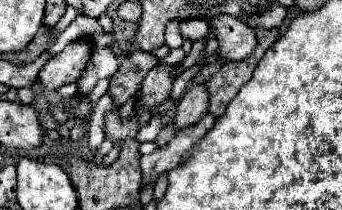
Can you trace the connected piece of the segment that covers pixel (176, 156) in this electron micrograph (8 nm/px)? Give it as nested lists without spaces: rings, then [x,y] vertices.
[[[206,113],[196,125],[182,129],[180,133],[174,135],[174,139],[164,147],[164,149],[156,149],[150,155],[142,155],[140,165],[142,165],[142,175],[144,175],[144,183],[142,189],[148,187],[150,183],[156,183],[156,179],[168,171],[172,171],[174,167],[178,167],[182,155],[192,149],[192,145],[196,141],[202,139],[204,133],[208,133],[214,125],[214,117],[210,113]]]

